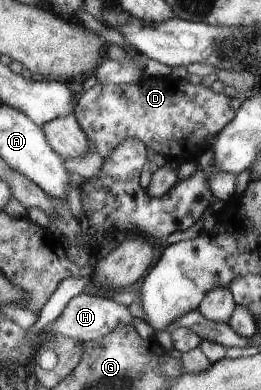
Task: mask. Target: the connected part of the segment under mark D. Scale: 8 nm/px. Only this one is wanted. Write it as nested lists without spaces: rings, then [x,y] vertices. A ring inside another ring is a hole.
[[[178,75],[145,76],[139,83],[131,85],[97,82],[93,88],[89,88],[87,92],[83,93],[79,102],[74,105],[72,112],[87,139],[97,147],[96,153],[101,159],[107,159],[128,139],[136,139],[145,144],[147,149],[153,149],[156,154],[163,155],[177,166],[187,161],[199,160],[199,156],[206,149],[211,148],[216,137],[233,122],[237,115],[237,112],[231,108],[230,98],[225,94],[215,94],[210,88],[199,85],[196,80]]]

